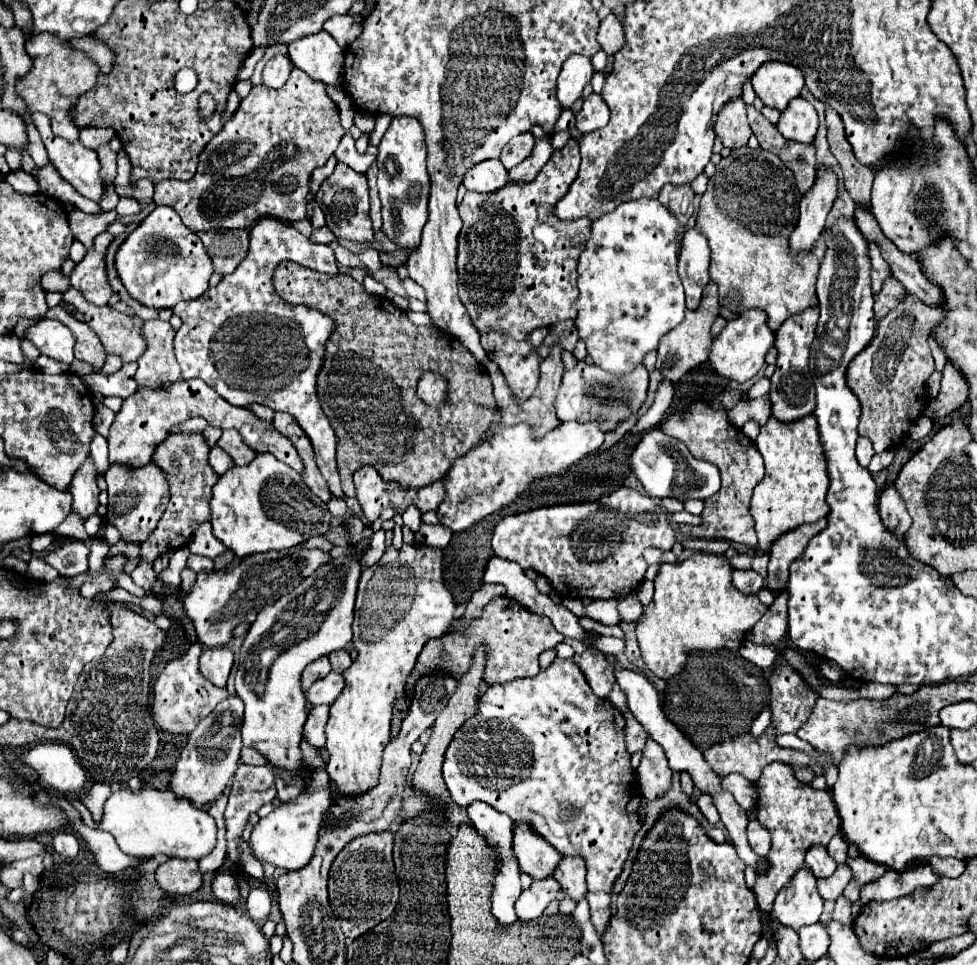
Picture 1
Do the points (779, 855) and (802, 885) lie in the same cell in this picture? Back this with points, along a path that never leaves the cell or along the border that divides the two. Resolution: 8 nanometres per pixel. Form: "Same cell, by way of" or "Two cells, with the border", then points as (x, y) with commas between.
Two cells, with the border (773, 912), (775, 899), (781, 892), (781, 889), (787, 887), (792, 882), (795, 873), (798, 873), (799, 869), (802, 869), (802, 866), (804, 866)

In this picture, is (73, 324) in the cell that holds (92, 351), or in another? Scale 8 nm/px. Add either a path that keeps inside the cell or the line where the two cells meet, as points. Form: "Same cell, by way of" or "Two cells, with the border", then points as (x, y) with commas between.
Same cell, by way of (87, 336)

